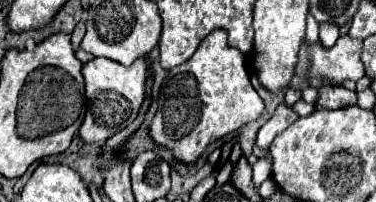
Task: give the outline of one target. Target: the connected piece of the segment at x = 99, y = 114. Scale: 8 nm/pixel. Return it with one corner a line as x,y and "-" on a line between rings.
94,57
92,61
84,63
82,75
86,81
86,99
88,111
84,123
78,131
80,139
86,143
102,143
114,133
126,129
138,115
140,105
144,101
144,81
146,81
146,61
136,59
130,67
124,67
106,57

